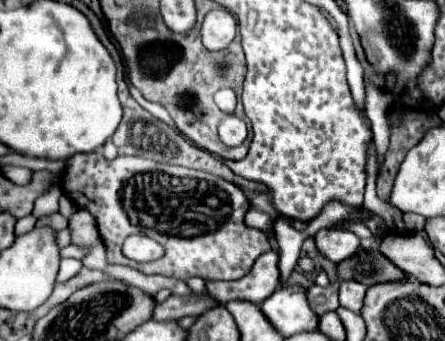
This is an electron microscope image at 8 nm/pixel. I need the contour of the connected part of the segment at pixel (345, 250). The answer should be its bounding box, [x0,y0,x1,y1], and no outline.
[314,228,360,262]

